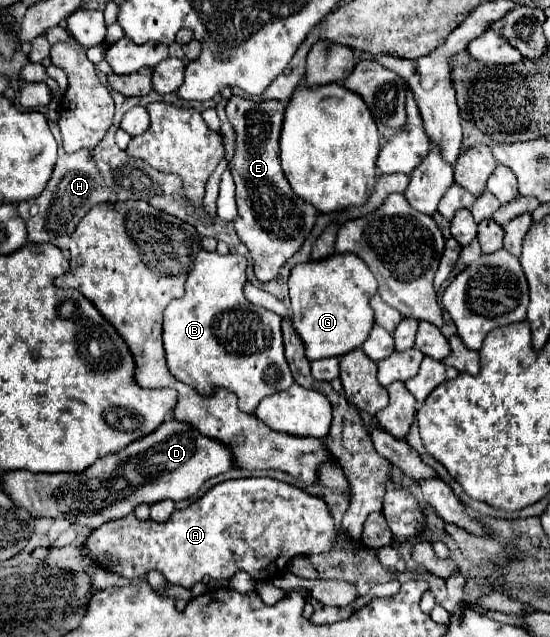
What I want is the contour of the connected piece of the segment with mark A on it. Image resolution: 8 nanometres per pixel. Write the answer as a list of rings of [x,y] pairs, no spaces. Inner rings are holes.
[[[249,477],[215,485],[165,523],[139,521],[135,515],[109,521],[87,537],[83,551],[105,571],[129,581],[141,581],[155,569],[173,585],[193,589],[205,575],[231,579],[237,571],[245,571],[257,581],[269,581],[277,575],[279,565],[283,571],[293,557],[329,551],[333,543],[335,523],[319,497],[269,477]]]

